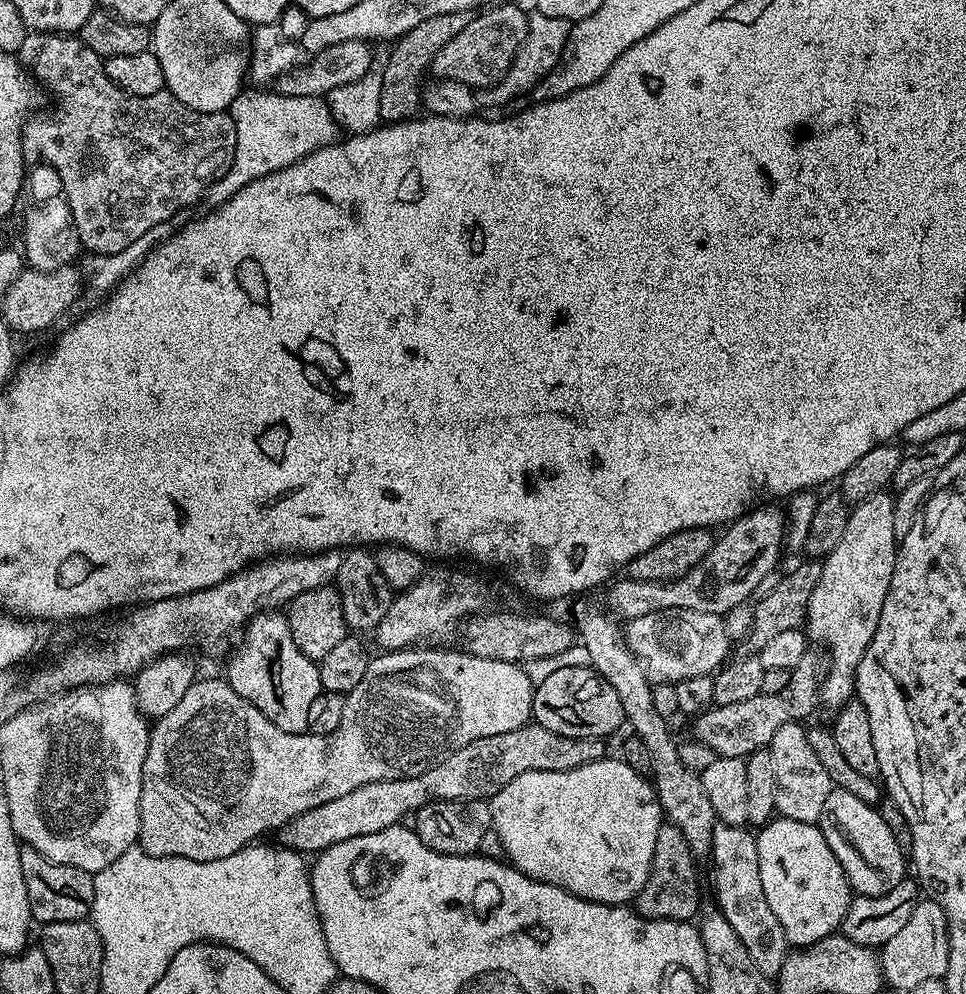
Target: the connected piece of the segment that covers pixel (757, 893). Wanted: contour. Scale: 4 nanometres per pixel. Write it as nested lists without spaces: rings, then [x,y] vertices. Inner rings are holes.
[[[717,823],[712,835],[712,892],[714,903],[720,912],[734,926],[734,934],[742,938],[742,946],[754,958],[754,966],[769,978],[780,975],[782,962],[788,957],[790,945],[782,930],[782,922],[774,918],[774,910],[766,902],[762,891],[762,878],[758,875],[758,846],[755,835],[739,824]]]

